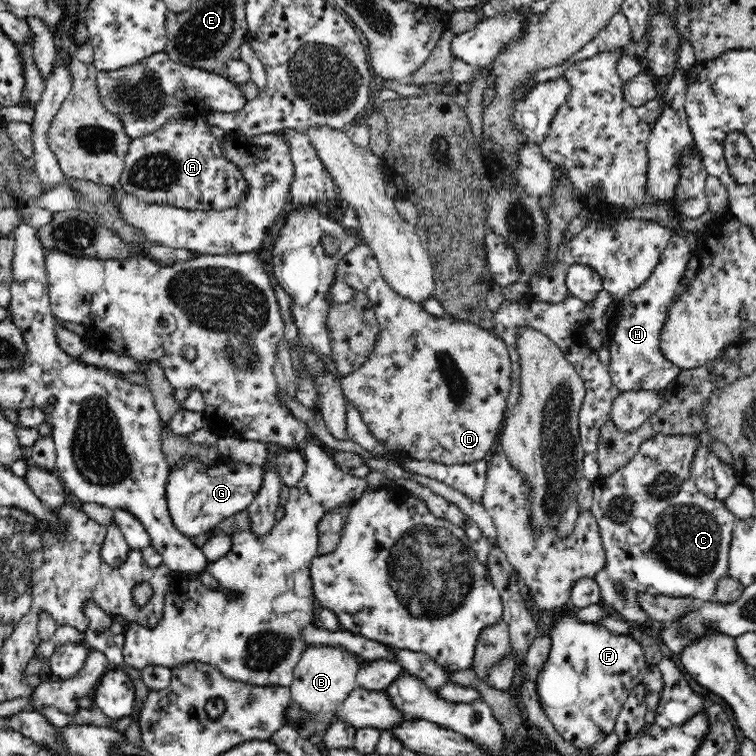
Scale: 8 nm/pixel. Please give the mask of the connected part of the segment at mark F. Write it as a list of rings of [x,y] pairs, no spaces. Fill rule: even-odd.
[[[569,608],[566,614],[552,620],[547,632],[551,640],[548,660],[538,673],[535,685],[542,710],[552,721],[554,729],[578,749],[588,749],[615,732],[615,722],[622,705],[633,688],[643,682],[650,664],[644,657],[642,645],[632,635],[614,634],[602,623],[578,621],[572,611],[573,609]]]

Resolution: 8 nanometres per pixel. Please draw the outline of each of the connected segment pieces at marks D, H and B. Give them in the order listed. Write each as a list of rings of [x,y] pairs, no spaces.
[[[363,242],[357,244],[348,254],[342,257],[342,260],[336,266],[336,272],[338,278],[344,280],[355,291],[360,291],[369,298],[374,308],[377,322],[379,323],[379,336],[370,357],[366,359],[366,362],[358,370],[354,370],[354,372],[340,378],[345,398],[349,404],[352,404],[361,413],[361,418],[368,426],[368,429],[370,429],[370,433],[374,434],[376,439],[384,441],[384,445],[388,447],[390,452],[401,452],[407,457],[416,460],[432,461],[446,465],[462,465],[488,458],[490,450],[492,450],[492,446],[494,446],[494,442],[498,438],[498,432],[502,428],[502,422],[504,422],[506,412],[508,412],[509,408],[506,404],[506,399],[508,398],[508,394],[510,394],[510,372],[512,372],[510,364],[513,362],[510,359],[504,340],[500,336],[496,336],[492,331],[481,328],[476,324],[471,324],[470,322],[452,319],[450,316],[446,316],[445,318],[431,316],[421,304],[415,304],[407,300],[407,298],[399,296],[386,283],[386,279],[382,277],[380,265],[378,265],[378,261],[374,257],[374,251]]]
[[[674,230],[659,263],[654,267],[650,278],[631,294],[624,297],[620,304],[621,316],[609,339],[610,362],[607,367],[614,386],[621,391],[664,390],[682,369],[674,366],[660,349],[660,333],[670,314],[670,308],[678,300],[682,291],[681,282],[692,251],[683,231]]]
[[[314,645],[305,649],[295,666],[289,686],[293,704],[308,713],[300,728],[304,735],[316,736],[318,732],[325,734],[327,726],[335,722],[338,707],[357,687],[356,674],[362,663],[358,656],[340,646]]]

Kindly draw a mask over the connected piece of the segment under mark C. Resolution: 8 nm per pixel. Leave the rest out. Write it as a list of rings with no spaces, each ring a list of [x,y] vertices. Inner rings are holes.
[[[656,434],[641,445],[636,456],[624,467],[599,480],[593,491],[591,511],[596,517],[603,549],[606,550],[606,565],[594,576],[594,581],[600,585],[600,603],[617,618],[640,624],[646,622],[648,616],[637,599],[640,593],[710,601],[718,580],[728,574],[729,548],[737,518],[726,508],[724,501],[702,494],[692,478],[691,462],[702,441],[705,441],[704,436],[698,434]],[[616,584],[623,586],[621,593]]]

